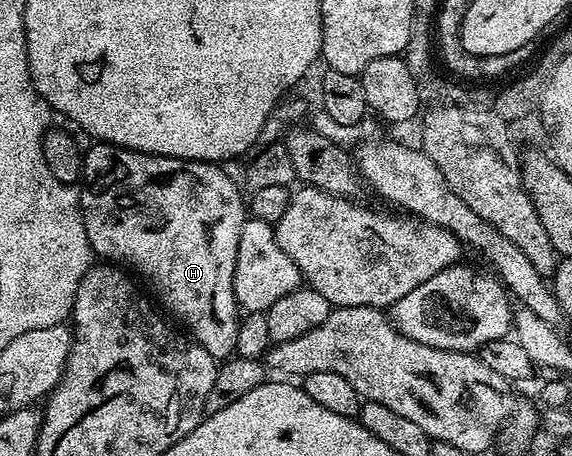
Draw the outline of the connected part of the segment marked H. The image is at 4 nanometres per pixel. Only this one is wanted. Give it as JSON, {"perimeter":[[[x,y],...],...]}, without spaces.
{"perimeter":[[[99,141],[93,142],[91,145],[92,148],[87,148],[84,151],[84,174],[79,192],[80,212],[84,218],[86,237],[92,246],[93,256],[113,265],[119,265],[129,272],[137,271],[156,290],[156,295],[160,298],[161,303],[159,306],[173,320],[180,319],[179,326],[197,343],[200,343],[202,349],[206,349],[206,353],[210,353],[210,357],[214,357],[217,361],[233,358],[238,341],[238,325],[242,318],[242,308],[236,302],[236,294],[234,293],[234,265],[238,259],[238,237],[242,237],[246,218],[245,196],[243,194],[240,196],[235,181],[223,171],[225,168],[214,163],[199,163],[197,159],[175,159],[165,155],[147,155],[141,151],[131,151],[125,147],[115,147],[112,143]]]}

